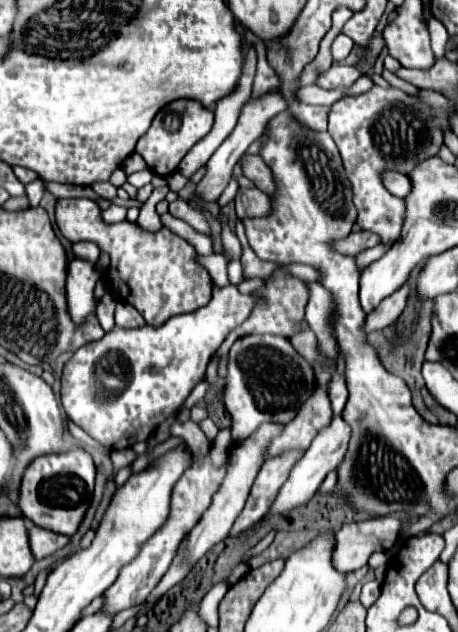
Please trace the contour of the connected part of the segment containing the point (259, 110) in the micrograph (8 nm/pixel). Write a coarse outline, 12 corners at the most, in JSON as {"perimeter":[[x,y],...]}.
{"perimeter":[[279,91],[247,101],[237,127],[207,161],[197,193],[215,201],[233,165],[287,109]]}

